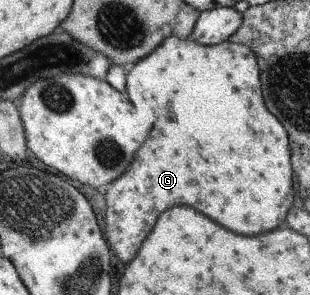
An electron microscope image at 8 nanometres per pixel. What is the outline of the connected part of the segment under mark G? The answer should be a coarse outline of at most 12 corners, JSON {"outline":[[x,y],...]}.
{"outline":[[168,35],[126,69],[156,132],[105,194],[129,263],[172,204],[244,236],[294,204],[252,49]]}

